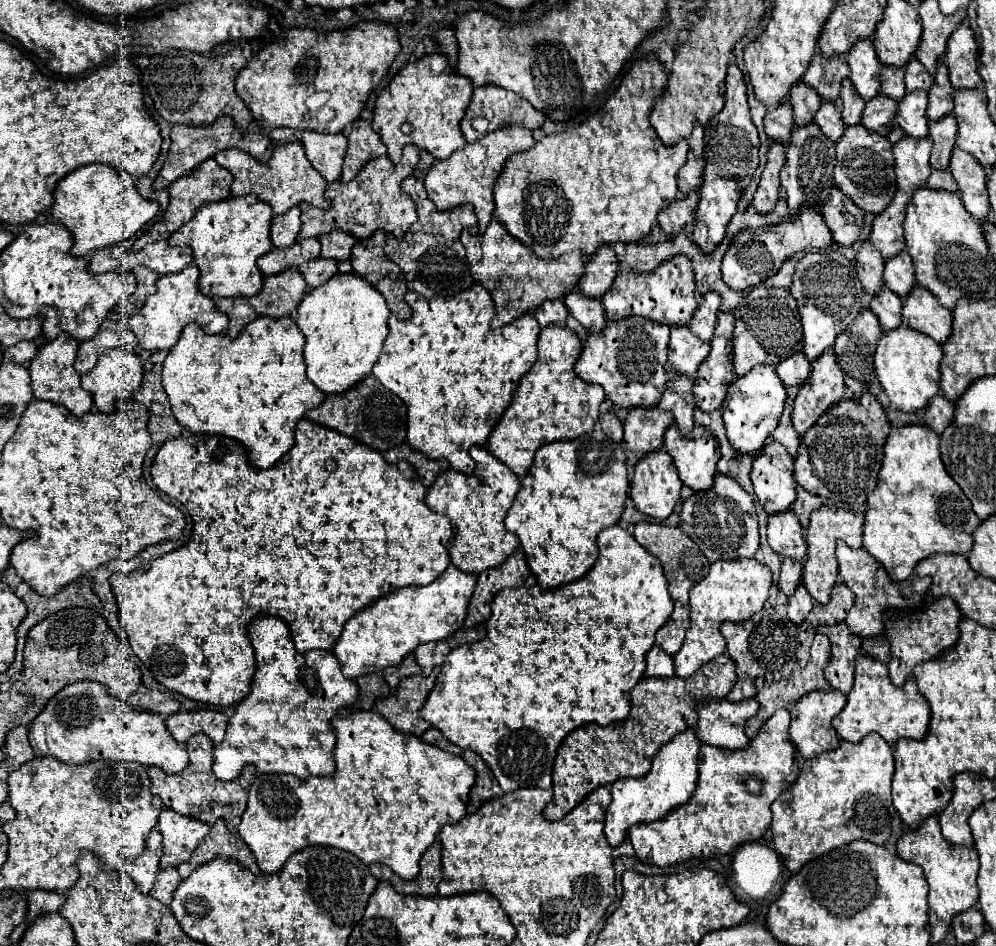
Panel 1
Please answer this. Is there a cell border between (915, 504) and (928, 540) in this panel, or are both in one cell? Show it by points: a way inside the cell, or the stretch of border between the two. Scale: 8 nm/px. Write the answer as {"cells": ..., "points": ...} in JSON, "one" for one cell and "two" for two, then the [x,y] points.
{"cells":"one","points":[[920,522]]}

